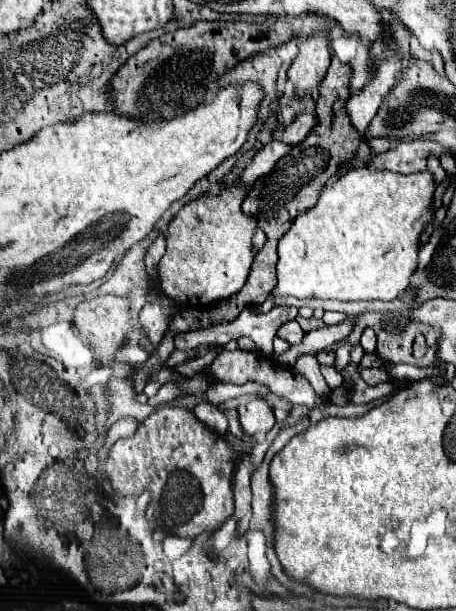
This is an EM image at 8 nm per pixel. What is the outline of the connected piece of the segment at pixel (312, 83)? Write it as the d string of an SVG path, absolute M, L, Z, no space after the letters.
M317 33L301 39L299 53L287 71L287 79L295 87L295 95L313 95L327 73L329 61L331 51L325 35Z

